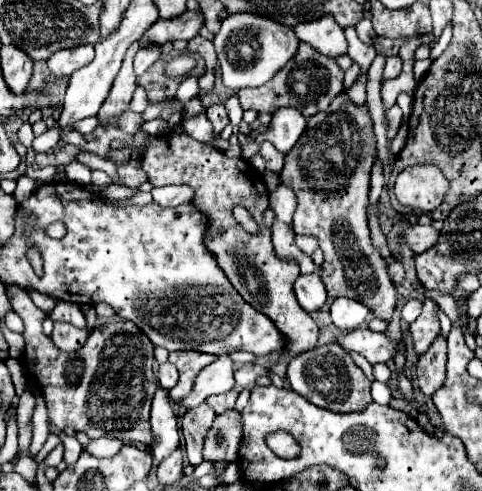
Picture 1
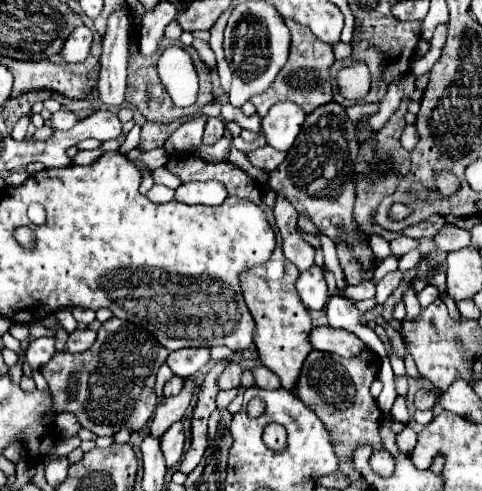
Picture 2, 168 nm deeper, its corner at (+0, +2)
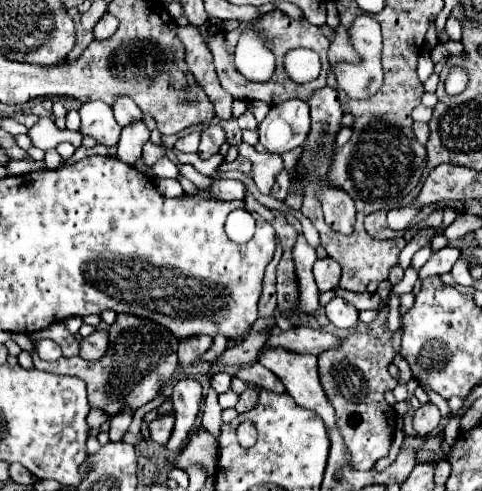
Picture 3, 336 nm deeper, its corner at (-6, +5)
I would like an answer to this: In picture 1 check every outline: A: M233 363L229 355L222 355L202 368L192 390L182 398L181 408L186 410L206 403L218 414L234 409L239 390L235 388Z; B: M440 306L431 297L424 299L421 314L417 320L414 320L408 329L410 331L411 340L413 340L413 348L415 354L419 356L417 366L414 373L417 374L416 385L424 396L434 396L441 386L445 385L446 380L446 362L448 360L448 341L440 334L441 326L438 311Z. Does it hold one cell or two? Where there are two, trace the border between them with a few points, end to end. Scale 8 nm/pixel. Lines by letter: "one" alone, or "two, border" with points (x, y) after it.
A: two, border (234, 388), (214, 394), (206, 402)
B: two, border (440, 334), (430, 346), (419, 357)

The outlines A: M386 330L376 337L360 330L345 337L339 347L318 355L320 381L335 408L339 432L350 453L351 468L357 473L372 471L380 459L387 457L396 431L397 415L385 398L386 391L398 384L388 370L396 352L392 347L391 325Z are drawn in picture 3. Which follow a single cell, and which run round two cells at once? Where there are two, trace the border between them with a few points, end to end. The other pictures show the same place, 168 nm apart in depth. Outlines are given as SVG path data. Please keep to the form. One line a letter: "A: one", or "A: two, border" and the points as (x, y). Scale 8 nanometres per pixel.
A: one

